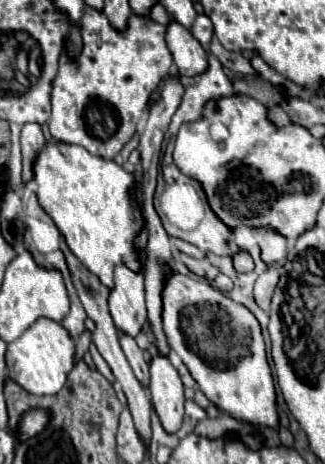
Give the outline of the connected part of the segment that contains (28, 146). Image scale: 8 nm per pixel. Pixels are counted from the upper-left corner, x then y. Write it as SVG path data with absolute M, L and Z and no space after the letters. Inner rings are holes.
M25 123L21 129L21 155L23 155L23 181L31 179L31 165L33 157L41 151L41 145L45 145L45 137L39 123Z

